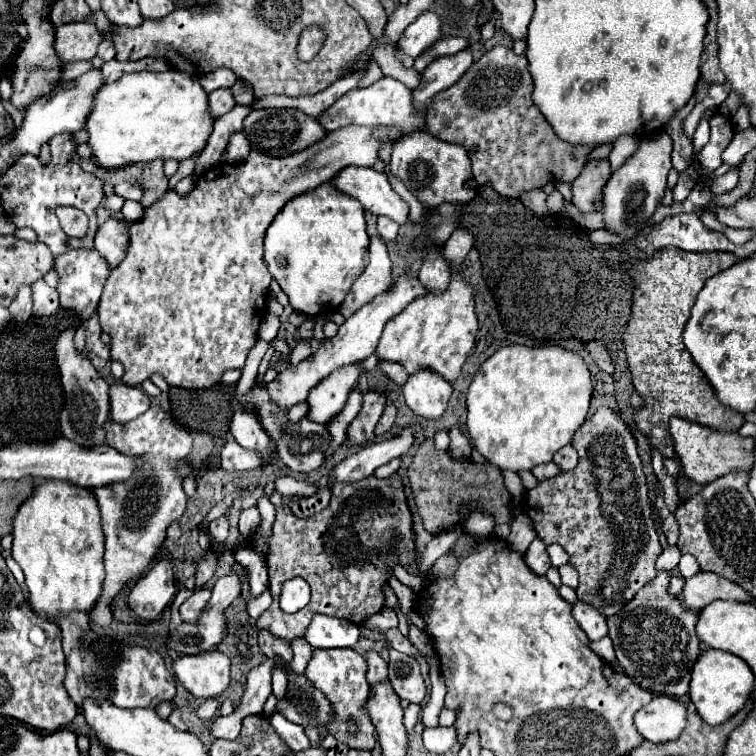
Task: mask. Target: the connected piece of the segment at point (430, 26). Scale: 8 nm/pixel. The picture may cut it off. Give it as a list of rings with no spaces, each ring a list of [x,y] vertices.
[[[425,11],[417,17],[415,23],[411,23],[405,29],[397,45],[405,55],[411,55],[415,59],[425,49],[429,49],[437,39],[439,39],[439,17],[431,11]]]

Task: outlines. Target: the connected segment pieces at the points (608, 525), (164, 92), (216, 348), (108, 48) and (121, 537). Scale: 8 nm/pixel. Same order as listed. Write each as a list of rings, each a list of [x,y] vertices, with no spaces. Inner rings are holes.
[[[599,407],[575,433],[571,445],[579,453],[577,467],[527,489],[525,515],[531,517],[545,545],[559,543],[567,551],[569,563],[579,573],[579,601],[611,617],[657,575],[655,561],[663,549],[651,517],[637,443],[625,421],[611,407]],[[605,577],[607,585],[603,585]]]
[[[171,69],[163,73],[131,73],[103,85],[85,129],[89,131],[93,159],[105,169],[115,169],[155,159],[191,159],[205,149],[213,123],[209,97],[199,79]]]
[[[347,127],[347,129],[337,129],[335,133],[327,133],[325,139],[321,139],[319,143],[307,147],[305,151],[301,153],[295,153],[291,157],[285,157],[285,159],[277,159],[277,157],[265,157],[263,153],[257,153],[257,151],[251,151],[249,157],[241,163],[219,163],[215,167],[211,167],[209,171],[205,171],[197,183],[195,183],[195,189],[187,195],[187,197],[181,197],[177,195],[175,191],[167,191],[161,199],[157,199],[153,205],[145,207],[143,211],[143,219],[131,223],[129,227],[129,249],[127,249],[127,255],[125,259],[121,261],[119,269],[115,269],[107,283],[105,283],[105,289],[103,289],[103,295],[101,295],[101,301],[99,301],[99,319],[101,319],[101,327],[103,331],[111,337],[111,359],[113,361],[121,361],[123,367],[125,367],[125,373],[121,377],[123,383],[127,385],[141,385],[145,379],[149,379],[153,373],[161,373],[165,377],[165,381],[173,387],[193,387],[193,389],[207,389],[215,383],[219,383],[223,371],[227,369],[243,369],[245,365],[245,359],[247,359],[247,353],[249,349],[255,345],[257,341],[257,331],[259,331],[259,323],[265,315],[265,307],[267,307],[267,293],[269,293],[269,283],[271,283],[271,275],[265,267],[265,261],[263,261],[263,237],[265,237],[265,231],[267,227],[271,225],[273,217],[281,211],[281,207],[305,193],[305,191],[311,191],[315,189],[317,185],[321,183],[327,183],[331,181],[341,169],[349,167],[349,165],[359,165],[359,167],[371,167],[375,161],[377,161],[377,151],[381,147],[381,143],[385,143],[389,137],[391,141],[399,139],[403,133],[399,133],[399,129],[387,129],[387,127]]]
[[[109,37],[103,39],[103,43],[99,45],[99,53],[97,53],[103,61],[111,61],[115,57],[115,47],[113,47],[113,41]]]
[[[153,403],[151,409],[129,423],[107,419],[103,431],[105,443],[109,447],[119,449],[119,453],[123,455],[139,457],[141,467],[127,481],[93,489],[103,515],[105,533],[105,583],[99,599],[89,611],[89,623],[93,623],[95,627],[111,625],[111,601],[127,583],[137,581],[147,571],[149,563],[159,553],[167,537],[169,525],[181,519],[187,505],[187,495],[183,493],[183,477],[177,473],[177,463],[189,457],[193,445],[191,433],[177,427],[157,403]]]

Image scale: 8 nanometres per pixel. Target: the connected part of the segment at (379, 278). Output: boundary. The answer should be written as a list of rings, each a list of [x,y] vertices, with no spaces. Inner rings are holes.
[[[373,237],[369,245],[369,263],[353,283],[343,305],[339,307],[341,315],[351,317],[357,309],[367,305],[371,297],[383,293],[391,285],[393,285],[393,277],[391,277],[391,259],[387,255],[387,245],[381,237]]]

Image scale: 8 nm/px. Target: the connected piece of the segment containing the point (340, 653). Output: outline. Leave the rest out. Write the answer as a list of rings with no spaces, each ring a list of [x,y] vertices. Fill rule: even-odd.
[[[315,649],[313,659],[307,665],[305,677],[319,689],[331,703],[333,721],[327,725],[329,735],[341,741],[347,747],[355,749],[373,749],[375,745],[375,727],[371,725],[367,713],[363,713],[363,701],[367,701],[369,683],[365,681],[365,661],[355,649]],[[349,721],[357,723],[357,731],[349,731]]]

